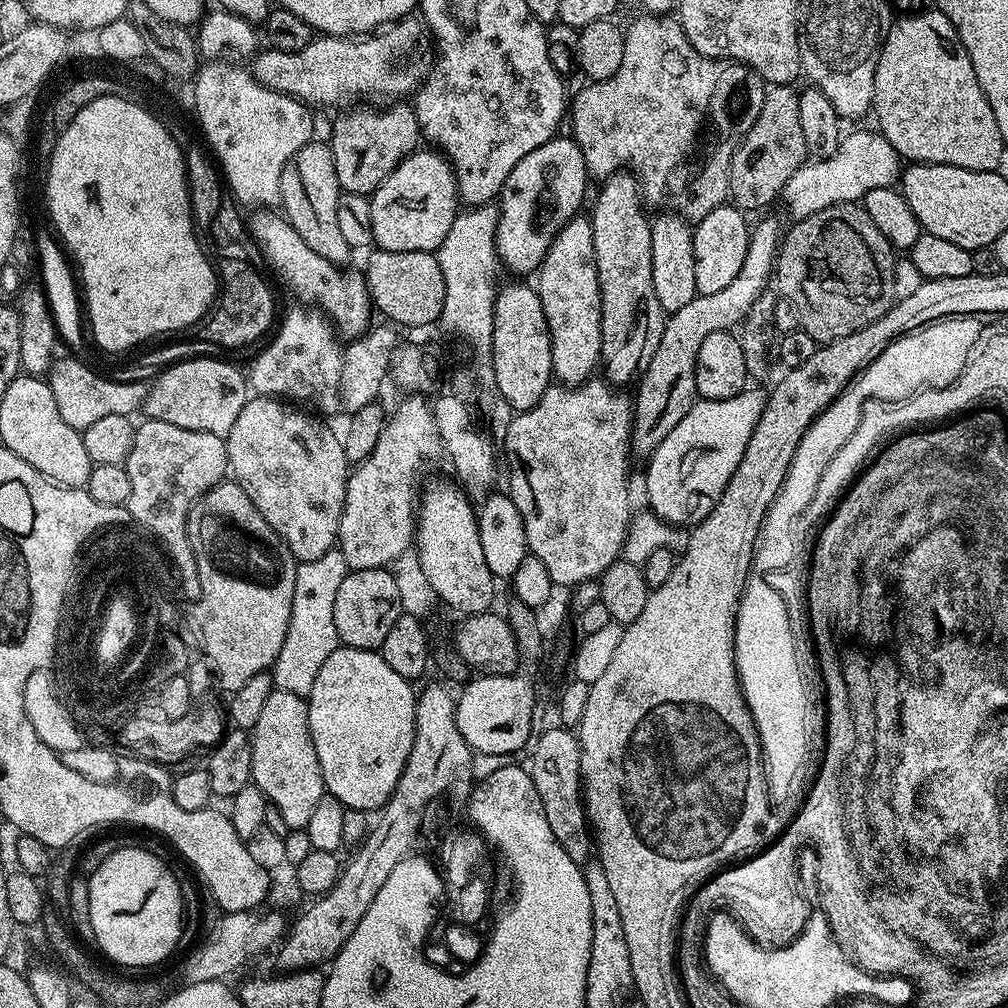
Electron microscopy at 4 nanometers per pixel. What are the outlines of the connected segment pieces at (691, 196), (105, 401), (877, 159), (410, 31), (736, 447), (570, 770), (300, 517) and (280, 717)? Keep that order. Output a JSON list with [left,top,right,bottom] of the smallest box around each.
[[570,14,766,222],[46,359,149,430],[782,131,902,220],[250,14,434,105],[644,386,765,526],[530,726,594,866],[225,395,350,561],[250,690,326,830]]

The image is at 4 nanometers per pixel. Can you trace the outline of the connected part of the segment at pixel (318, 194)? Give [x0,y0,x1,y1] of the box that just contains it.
[280,142,354,266]

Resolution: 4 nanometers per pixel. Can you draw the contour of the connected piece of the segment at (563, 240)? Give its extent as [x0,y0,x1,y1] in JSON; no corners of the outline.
[534,214,602,386]

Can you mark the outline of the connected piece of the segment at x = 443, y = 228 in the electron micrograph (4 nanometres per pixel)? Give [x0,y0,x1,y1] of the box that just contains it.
[370,150,461,253]

